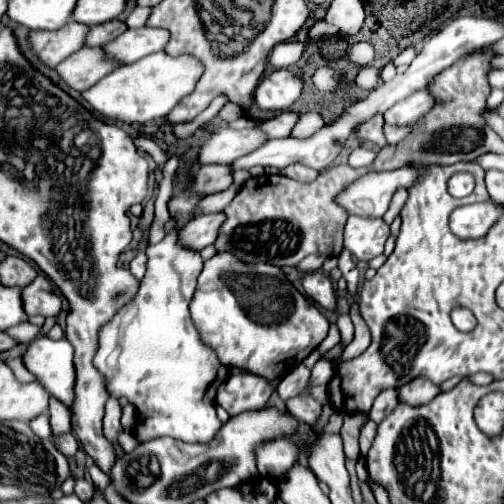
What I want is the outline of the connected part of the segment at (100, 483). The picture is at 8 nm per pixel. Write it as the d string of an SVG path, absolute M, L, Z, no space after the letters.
M92 465L92 467L88 469L88 473L90 473L90 477L92 477L92 481L94 481L94 487L96 487L98 491L102 491L102 489L108 485L108 475L104 475L96 465Z

